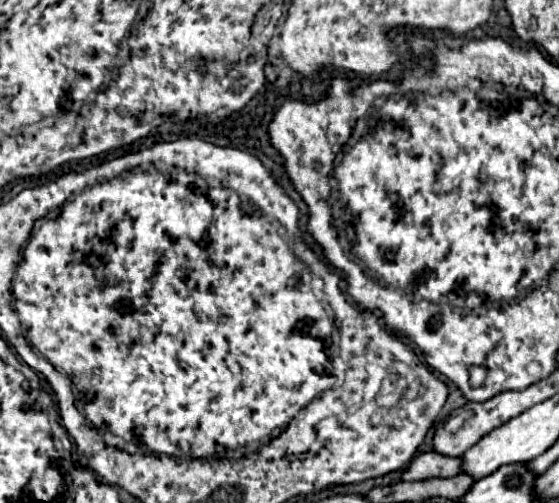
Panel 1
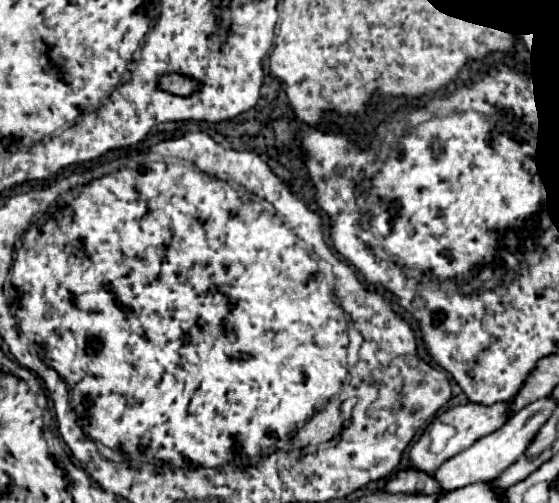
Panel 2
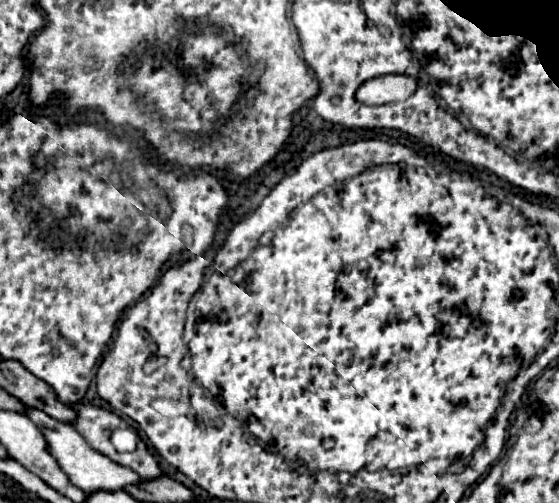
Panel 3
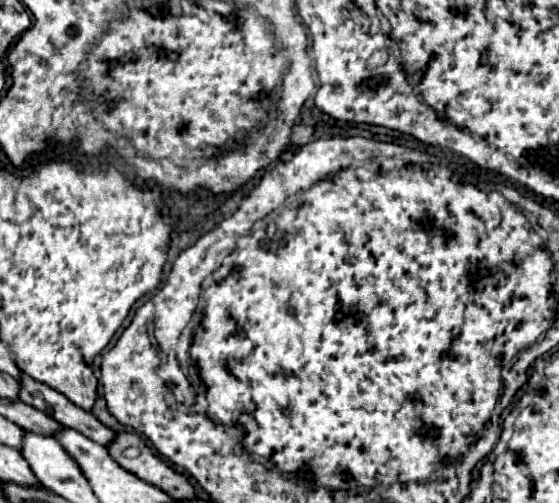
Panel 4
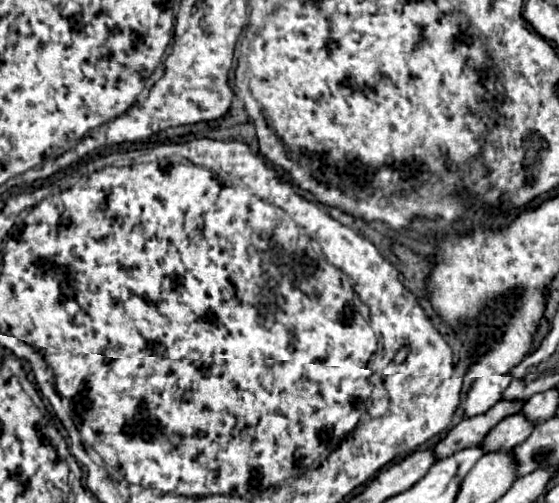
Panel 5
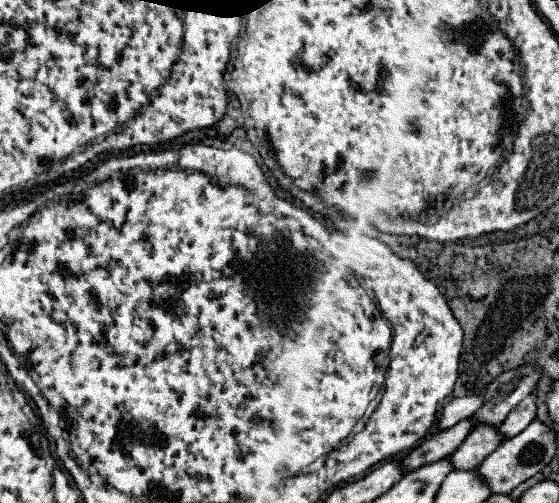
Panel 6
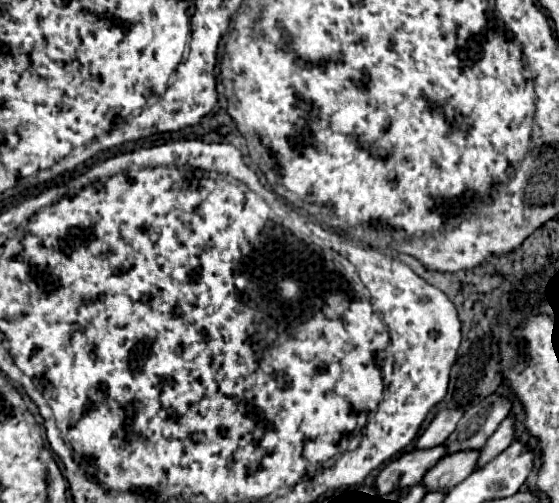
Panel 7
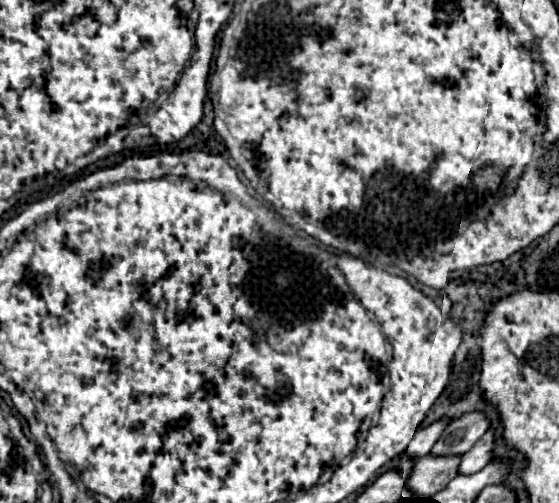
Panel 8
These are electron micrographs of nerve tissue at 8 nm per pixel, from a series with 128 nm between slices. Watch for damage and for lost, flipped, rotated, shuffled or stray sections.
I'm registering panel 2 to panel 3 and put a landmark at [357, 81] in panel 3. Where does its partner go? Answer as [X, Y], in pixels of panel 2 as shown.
[208, 75]

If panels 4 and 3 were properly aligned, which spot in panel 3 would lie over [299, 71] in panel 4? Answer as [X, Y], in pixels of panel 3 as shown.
[306, 77]

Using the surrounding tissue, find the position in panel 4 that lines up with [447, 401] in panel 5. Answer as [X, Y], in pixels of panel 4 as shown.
[117, 400]

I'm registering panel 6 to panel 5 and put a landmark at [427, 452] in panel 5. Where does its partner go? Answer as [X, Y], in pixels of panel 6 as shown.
[423, 446]

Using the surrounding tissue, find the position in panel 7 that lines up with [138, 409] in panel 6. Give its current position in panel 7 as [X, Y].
[140, 404]

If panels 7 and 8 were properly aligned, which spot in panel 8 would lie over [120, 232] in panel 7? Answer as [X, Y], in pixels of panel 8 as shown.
[118, 240]

